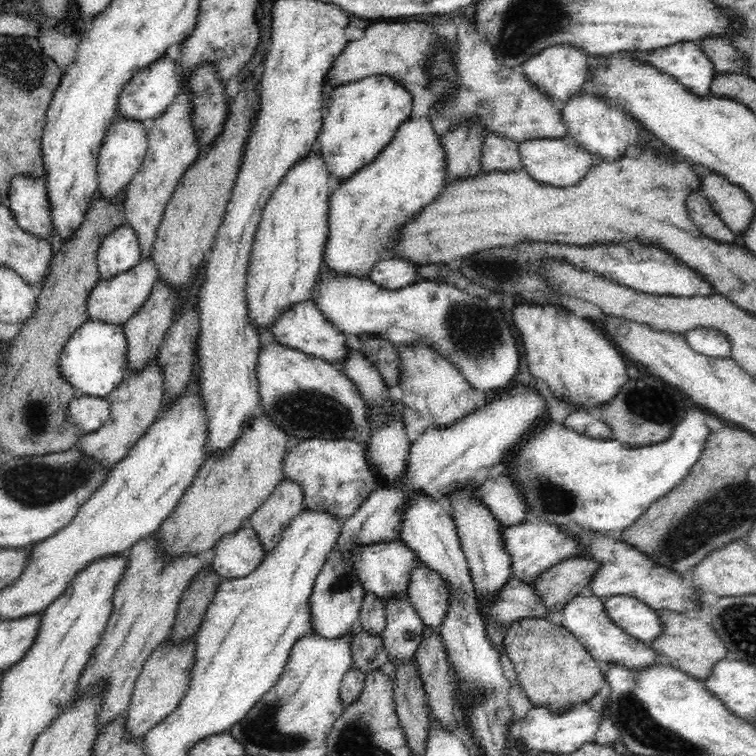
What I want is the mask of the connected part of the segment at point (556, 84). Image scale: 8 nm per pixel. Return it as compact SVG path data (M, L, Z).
M554 44L554 46L545 47L538 54L528 58L524 64L520 65L520 70L526 75L528 82L539 87L550 98L554 98L563 104L568 102L572 96L582 92L586 81L586 70L588 70L586 58L590 58L590 56L578 46Z

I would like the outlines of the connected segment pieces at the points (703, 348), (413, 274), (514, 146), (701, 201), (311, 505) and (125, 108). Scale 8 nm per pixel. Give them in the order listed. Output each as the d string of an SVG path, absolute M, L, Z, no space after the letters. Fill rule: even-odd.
M698 326L683 335L696 354L704 354L708 358L730 357L730 341L719 330Z
M388 257L372 268L369 279L385 289L398 290L421 280L417 268L416 264L408 260Z
M487 134L479 161L482 171L523 168L519 143L500 134Z
M695 192L689 194L686 198L686 208L701 236L718 243L739 242L734 233L720 220L705 195Z
M309 438L296 442L282 458L281 476L296 481L304 489L305 510L322 509L341 521L350 519L359 506L382 486L380 477L368 465L365 441L350 439Z
M165 54L150 66L139 70L128 80L128 84L120 92L116 116L128 117L149 124L172 104L180 89L181 81L180 76L178 76L178 66L173 59Z

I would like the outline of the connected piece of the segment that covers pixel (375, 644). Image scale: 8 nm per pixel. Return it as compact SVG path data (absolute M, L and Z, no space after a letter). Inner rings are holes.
M359 626L352 631L350 649L352 649L353 667L357 668L358 672L368 674L370 670L385 669L388 664L383 638L361 630Z

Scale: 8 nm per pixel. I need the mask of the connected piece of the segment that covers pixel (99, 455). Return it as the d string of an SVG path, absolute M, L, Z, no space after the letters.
M156 360L148 363L147 367L140 370L140 374L126 376L125 380L106 396L111 410L109 419L96 432L81 434L76 448L90 460L104 465L104 469L112 470L127 456L160 414L160 398L164 394L164 388L164 376Z

